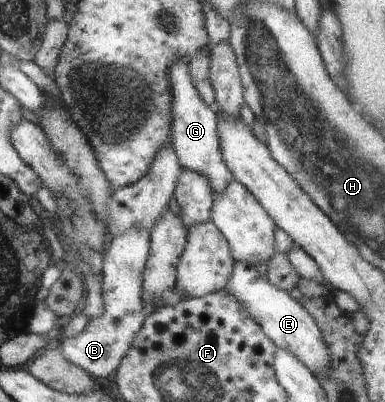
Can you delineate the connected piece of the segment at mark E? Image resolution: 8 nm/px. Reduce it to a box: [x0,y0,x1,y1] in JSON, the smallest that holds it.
[226,261,330,375]

